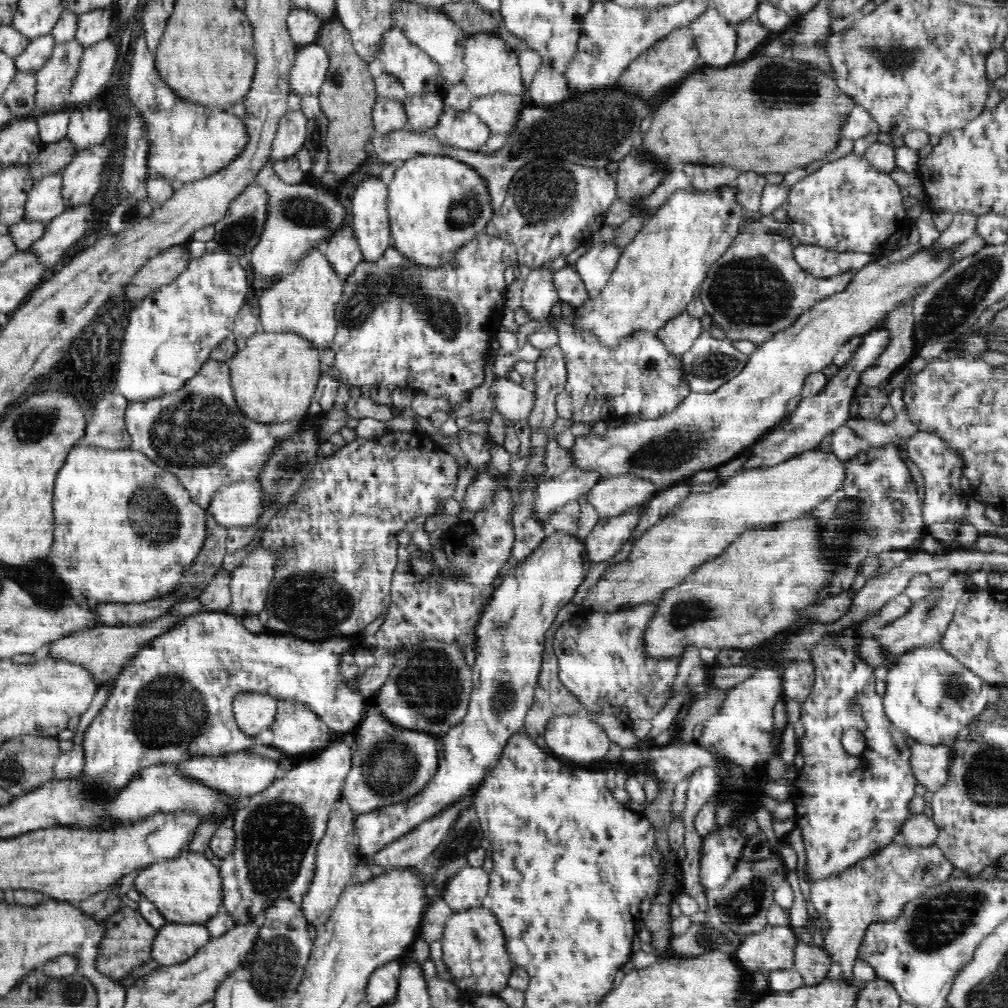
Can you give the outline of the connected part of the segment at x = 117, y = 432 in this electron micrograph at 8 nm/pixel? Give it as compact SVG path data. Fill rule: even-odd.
M104 394L88 416L85 443L103 449L128 449L131 438L125 427L127 400L122 394Z

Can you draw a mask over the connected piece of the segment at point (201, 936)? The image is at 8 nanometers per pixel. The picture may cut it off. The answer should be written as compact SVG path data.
M168 923L160 930L153 946L155 960L161 965L176 966L193 959L210 941L206 924Z

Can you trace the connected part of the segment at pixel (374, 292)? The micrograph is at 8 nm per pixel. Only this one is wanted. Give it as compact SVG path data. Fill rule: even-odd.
M485 233L476 236L470 243L456 251L452 258L444 262L444 264L438 264L438 266L418 264L415 260L408 258L394 243L391 243L378 258L360 260L356 264L356 268L345 277L343 295L336 308L337 333L330 344L331 349L335 352L336 365L334 373L342 381L358 387L384 384L384 386L391 389L395 387L400 387L407 391L421 389L432 397L446 395L452 404L459 399L466 398L470 389L480 385L483 380L483 357L488 355L488 351L495 351L493 345L488 347L488 343L494 343L495 335L501 328L501 318L503 310L506 308L505 299L507 298L508 290L508 285L506 285L506 280L504 279L504 271L512 264L518 264L516 246L509 240L504 241L494 236L488 236Z

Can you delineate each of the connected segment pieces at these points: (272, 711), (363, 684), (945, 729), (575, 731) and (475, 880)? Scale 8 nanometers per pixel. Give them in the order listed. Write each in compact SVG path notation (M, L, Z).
M240 694L233 702L233 715L239 730L250 739L264 732L264 730L270 730L276 722L276 716L278 716L278 703L279 700L272 696Z
M377 649L377 651L373 653L375 665L368 668L363 674L358 674L352 679L348 679L347 683L350 687L354 687L365 701L373 700L376 693L379 692L380 688L382 688L388 680L390 670L392 670L396 664L396 653L398 653L398 651L390 654Z
M941 643L920 645L892 660L886 674L886 690L882 694L885 716L906 737L920 744L950 743L984 714L990 701L992 686L956 659Z
M574 715L554 716L548 720L543 738L546 741L545 748L560 760L570 763L592 763L603 759L610 748L609 736L591 717L580 718Z
M470 865L460 868L441 892L441 897L454 912L465 911L485 904L489 886L489 874L482 867Z

